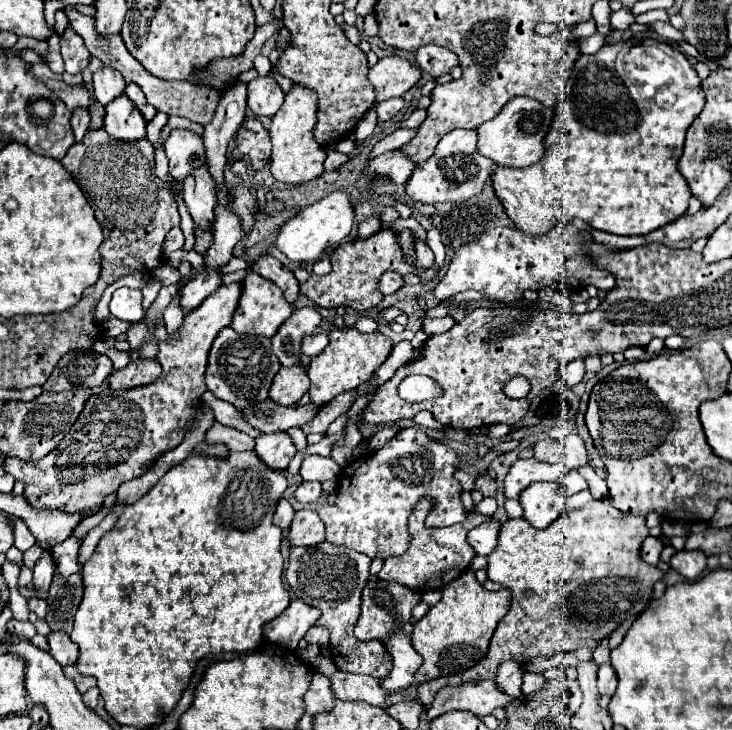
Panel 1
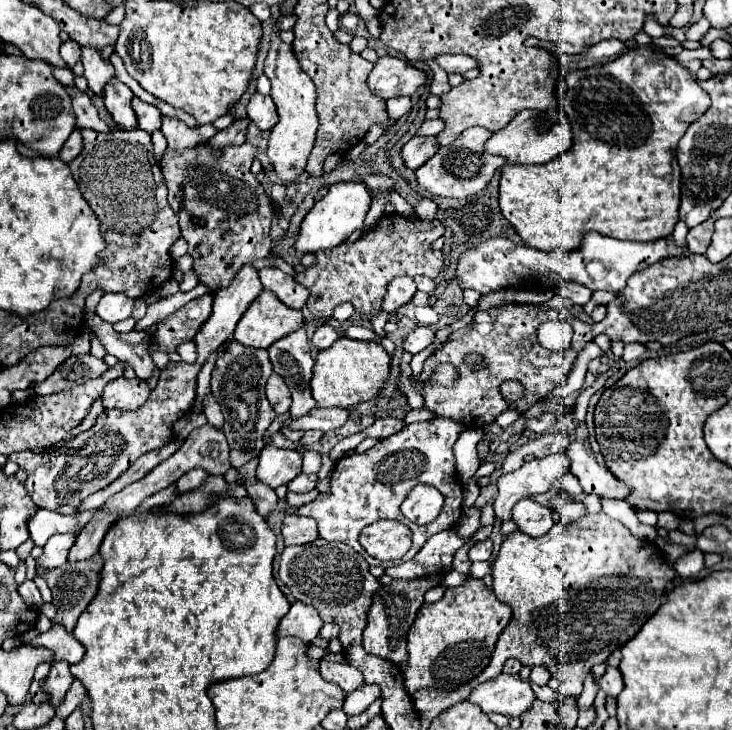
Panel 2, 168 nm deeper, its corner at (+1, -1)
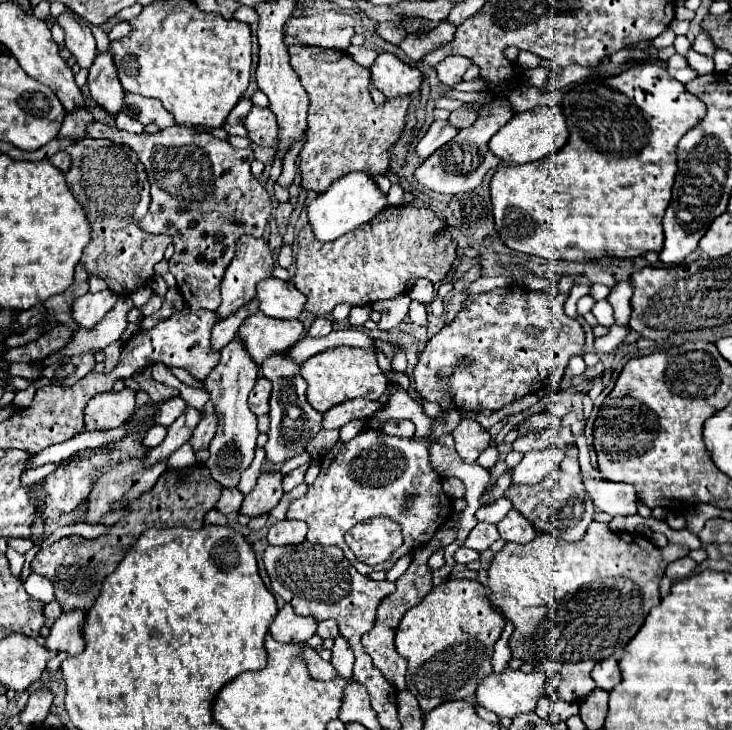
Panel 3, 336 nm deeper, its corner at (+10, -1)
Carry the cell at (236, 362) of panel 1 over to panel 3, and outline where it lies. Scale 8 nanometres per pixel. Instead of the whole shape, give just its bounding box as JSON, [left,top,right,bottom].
[203,338,259,486]

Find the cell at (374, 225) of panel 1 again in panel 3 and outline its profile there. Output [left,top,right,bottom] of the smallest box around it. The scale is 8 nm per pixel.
[371,52,423,98]

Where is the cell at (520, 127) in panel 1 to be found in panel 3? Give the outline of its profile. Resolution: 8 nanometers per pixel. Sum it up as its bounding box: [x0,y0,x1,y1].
[489,104,569,164]

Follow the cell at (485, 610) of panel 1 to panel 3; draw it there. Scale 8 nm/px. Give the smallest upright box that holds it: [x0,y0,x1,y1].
[395,578,505,712]

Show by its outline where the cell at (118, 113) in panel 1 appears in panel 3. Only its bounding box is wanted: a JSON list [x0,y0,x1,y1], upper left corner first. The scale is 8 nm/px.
[87,54,125,116]

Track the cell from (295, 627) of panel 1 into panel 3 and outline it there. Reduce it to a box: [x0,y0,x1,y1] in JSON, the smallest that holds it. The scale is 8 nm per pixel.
[269,604,317,642]

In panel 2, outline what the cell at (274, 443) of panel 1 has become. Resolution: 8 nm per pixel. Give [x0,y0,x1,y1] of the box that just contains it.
[256,446,302,490]

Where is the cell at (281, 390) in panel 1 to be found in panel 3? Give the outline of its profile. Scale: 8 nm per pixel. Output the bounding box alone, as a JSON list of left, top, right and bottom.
[249,378,271,416]

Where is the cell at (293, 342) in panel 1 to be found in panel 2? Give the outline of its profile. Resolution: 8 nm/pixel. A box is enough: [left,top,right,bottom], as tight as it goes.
[268,326,316,420]

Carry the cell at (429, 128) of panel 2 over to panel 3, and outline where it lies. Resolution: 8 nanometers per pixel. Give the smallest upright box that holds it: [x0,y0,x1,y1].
[448,104,478,129]

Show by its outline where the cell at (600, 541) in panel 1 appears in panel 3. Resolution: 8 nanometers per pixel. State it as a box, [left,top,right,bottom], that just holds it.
[489,522,689,702]

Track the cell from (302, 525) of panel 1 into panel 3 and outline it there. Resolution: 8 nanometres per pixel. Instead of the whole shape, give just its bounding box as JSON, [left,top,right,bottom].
[267,520,307,546]

